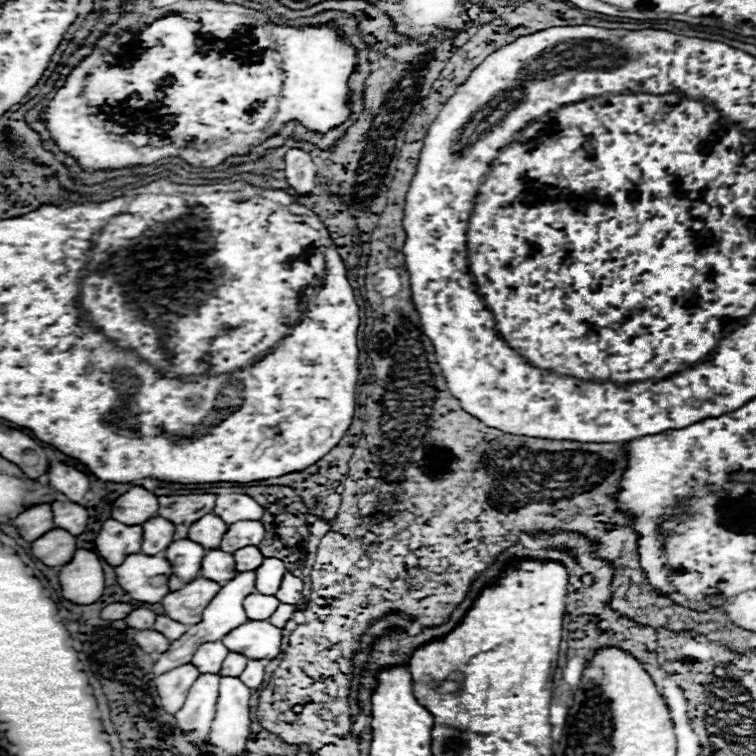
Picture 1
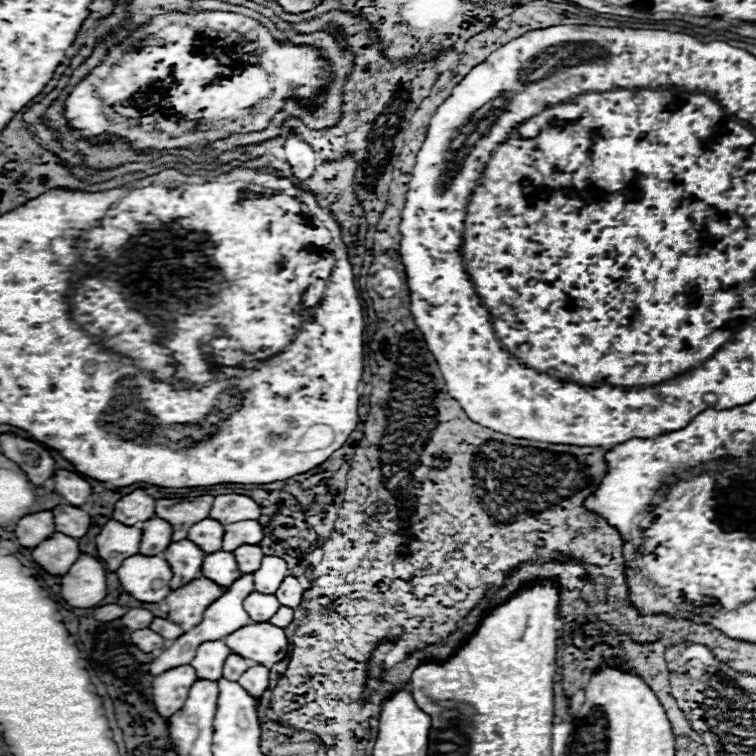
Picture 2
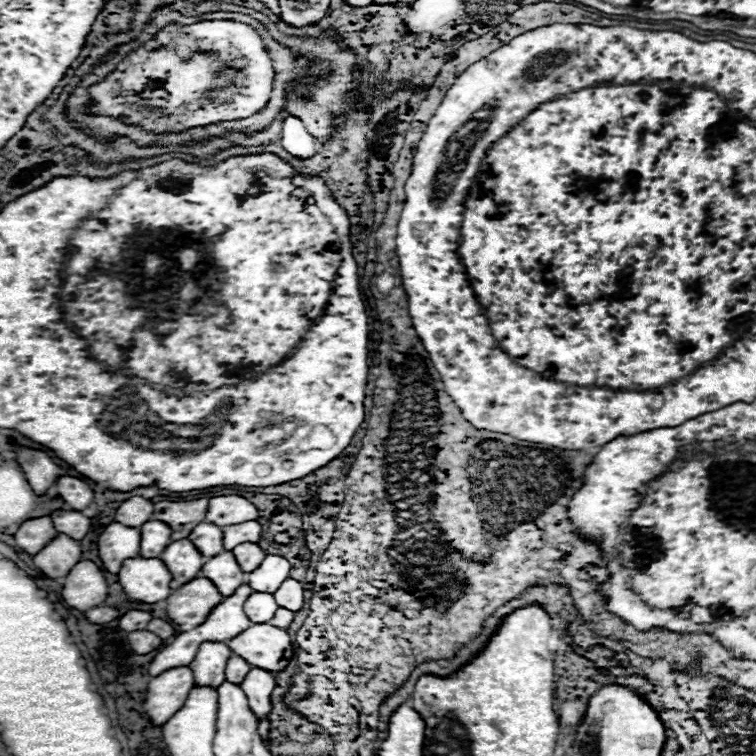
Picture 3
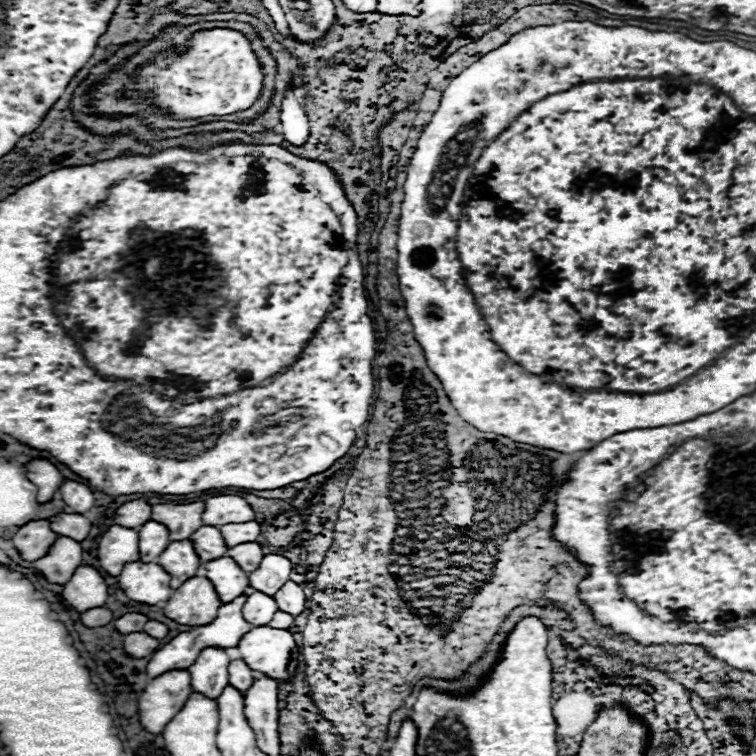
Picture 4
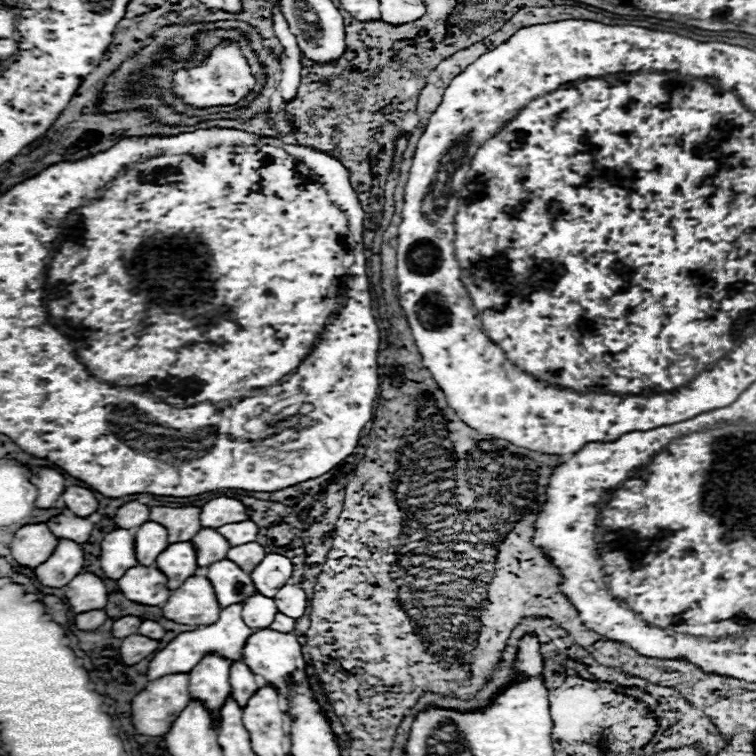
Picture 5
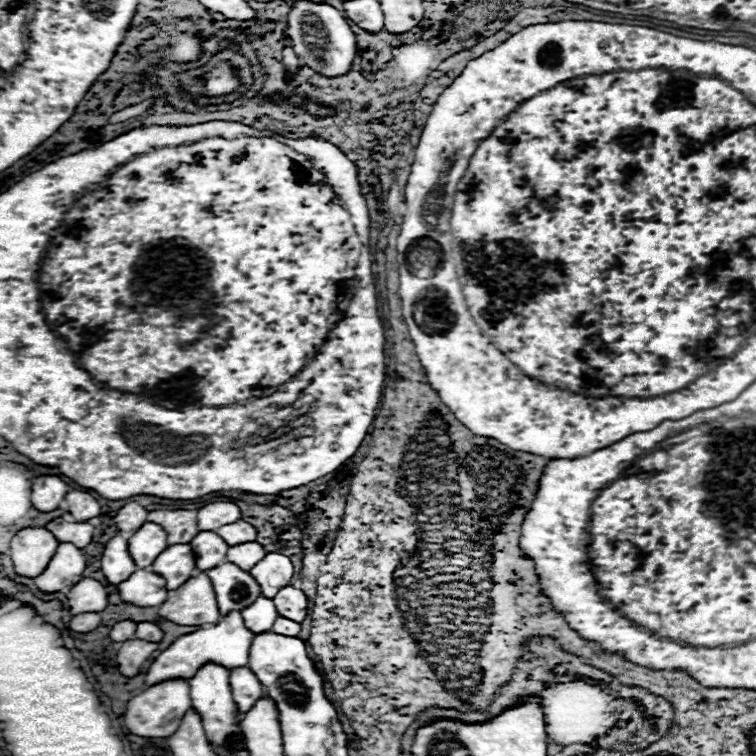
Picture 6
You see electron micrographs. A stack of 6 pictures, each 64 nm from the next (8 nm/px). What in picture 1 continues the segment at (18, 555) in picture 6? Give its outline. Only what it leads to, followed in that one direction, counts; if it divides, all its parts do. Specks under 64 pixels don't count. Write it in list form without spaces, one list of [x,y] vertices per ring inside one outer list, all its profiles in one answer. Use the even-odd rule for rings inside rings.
[[[48,504],[42,506],[34,506],[26,512],[22,512],[16,520],[14,526],[18,528],[18,534],[26,540],[26,542],[34,542],[38,538],[42,538],[48,530],[54,528],[52,522],[52,510]]]

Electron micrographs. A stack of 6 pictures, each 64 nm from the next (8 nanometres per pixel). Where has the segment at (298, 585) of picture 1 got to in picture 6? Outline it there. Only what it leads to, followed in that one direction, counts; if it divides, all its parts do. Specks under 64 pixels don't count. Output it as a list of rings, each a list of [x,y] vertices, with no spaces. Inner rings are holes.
[[[286,586],[282,588],[276,598],[274,598],[274,606],[278,616],[282,618],[290,618],[294,622],[302,622],[306,618],[306,610],[308,610],[308,598],[302,590],[294,588],[294,586]]]

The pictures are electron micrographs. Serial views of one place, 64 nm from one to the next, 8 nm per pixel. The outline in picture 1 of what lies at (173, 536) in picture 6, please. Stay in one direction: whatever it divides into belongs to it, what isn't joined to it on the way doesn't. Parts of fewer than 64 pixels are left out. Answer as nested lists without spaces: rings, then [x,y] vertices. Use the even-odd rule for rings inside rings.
[[[190,494],[190,496],[160,496],[158,498],[158,516],[170,520],[176,530],[174,530],[174,540],[178,538],[186,538],[188,536],[188,526],[194,524],[198,518],[202,518],[204,514],[212,512],[216,502],[214,494]]]

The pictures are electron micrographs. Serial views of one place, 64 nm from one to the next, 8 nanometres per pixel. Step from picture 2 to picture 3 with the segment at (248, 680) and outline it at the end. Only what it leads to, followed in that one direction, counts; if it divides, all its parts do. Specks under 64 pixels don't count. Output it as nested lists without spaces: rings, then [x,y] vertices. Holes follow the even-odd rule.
[[[252,668],[250,674],[246,676],[246,682],[242,684],[242,690],[248,696],[248,706],[254,712],[254,716],[258,718],[258,734],[260,734],[264,746],[270,740],[270,718],[268,718],[268,714],[272,710],[270,696],[272,696],[272,690],[276,686],[274,680],[276,680],[274,674],[266,672],[266,670]]]

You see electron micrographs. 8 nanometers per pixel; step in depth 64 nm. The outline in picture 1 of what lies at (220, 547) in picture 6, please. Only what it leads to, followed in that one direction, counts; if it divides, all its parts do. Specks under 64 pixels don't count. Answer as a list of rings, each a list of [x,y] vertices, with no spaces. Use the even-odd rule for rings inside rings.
[[[212,512],[202,516],[198,522],[194,522],[188,530],[188,538],[194,538],[194,542],[202,542],[206,550],[218,548],[224,534],[226,534],[226,524]]]

